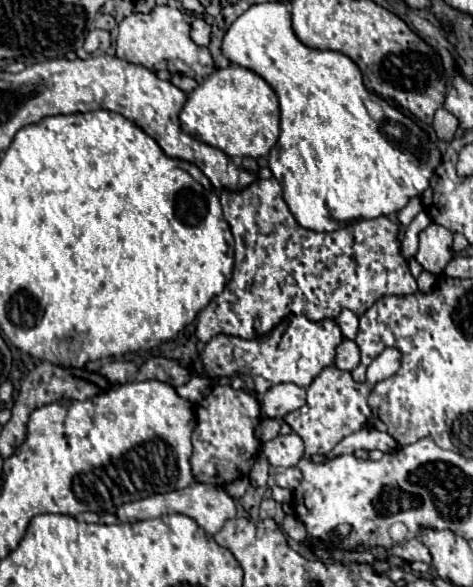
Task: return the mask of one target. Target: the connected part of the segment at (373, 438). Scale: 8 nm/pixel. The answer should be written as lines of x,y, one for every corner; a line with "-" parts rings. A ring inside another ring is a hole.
363,427
351,435
347,435
341,443
337,443
329,453
327,457
337,457
337,455
343,455
343,453
353,453
357,449
367,449
367,451
373,451
373,449
379,449
383,453
391,453
395,451
399,445
393,443
393,437
389,433
383,433
383,431
377,431
375,427

